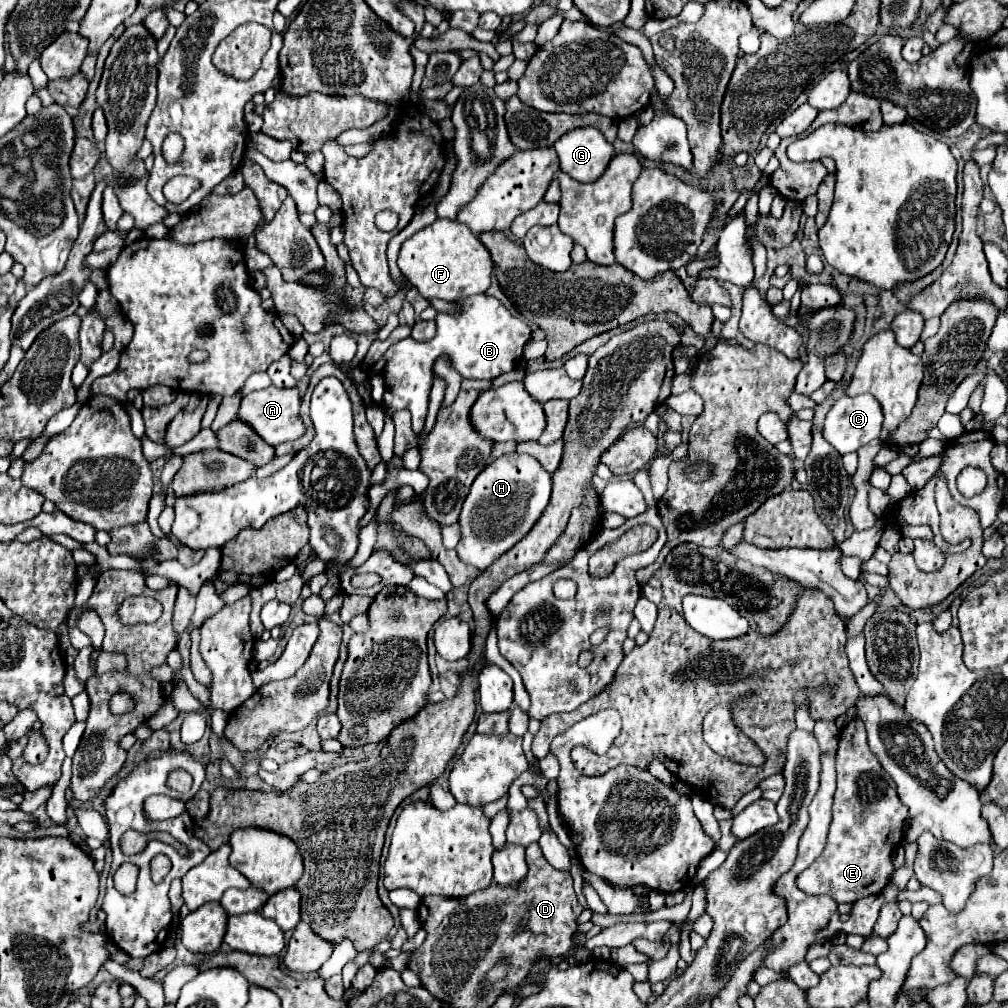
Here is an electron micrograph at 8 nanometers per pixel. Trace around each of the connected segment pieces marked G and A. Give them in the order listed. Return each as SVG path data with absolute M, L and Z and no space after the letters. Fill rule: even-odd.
M575 128L571 132L565 132L553 146L559 154L559 162L561 162L561 170L565 174L569 174L571 178L579 180L579 182L595 182L607 168L609 160L613 158L613 146L605 140L605 136L601 136L601 132L597 128Z
M269 386L265 390L257 390L257 392L247 394L241 400L241 406L239 406L235 420L243 420L245 424L249 424L271 446L277 446L277 444L289 442L289 440L297 440L305 432L305 426L299 418L299 392L297 392L297 388L283 388L281 390L281 388Z

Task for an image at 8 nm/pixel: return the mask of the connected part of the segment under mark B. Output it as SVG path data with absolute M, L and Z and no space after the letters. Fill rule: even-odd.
M475 294L465 300L459 300L461 312L451 316L439 312L437 334L429 342L415 342L413 338L399 340L393 344L367 372L371 380L373 400L379 400L385 416L395 414L397 410L409 410L413 414L413 432L419 434L425 426L429 392L433 386L433 366L437 358L447 356L451 366L463 376L471 380L493 380L503 372L513 370L521 356L523 348L529 342L531 328L515 318L497 298L489 294Z

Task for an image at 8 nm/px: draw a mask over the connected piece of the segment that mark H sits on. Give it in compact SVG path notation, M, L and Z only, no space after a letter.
M507 454L485 466L485 470L475 478L461 516L461 540L457 544L459 558L483 572L503 556L507 548L513 548L529 530L535 520L543 514L543 508L551 498L551 474L527 454Z

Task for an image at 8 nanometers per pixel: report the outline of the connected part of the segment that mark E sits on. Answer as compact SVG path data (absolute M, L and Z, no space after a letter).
M853 718L839 732L837 792L827 846L823 854L799 874L797 886L807 894L827 894L847 904L883 892L895 870L891 854L903 842L905 820L907 806L901 804L895 782L869 750L863 722Z

